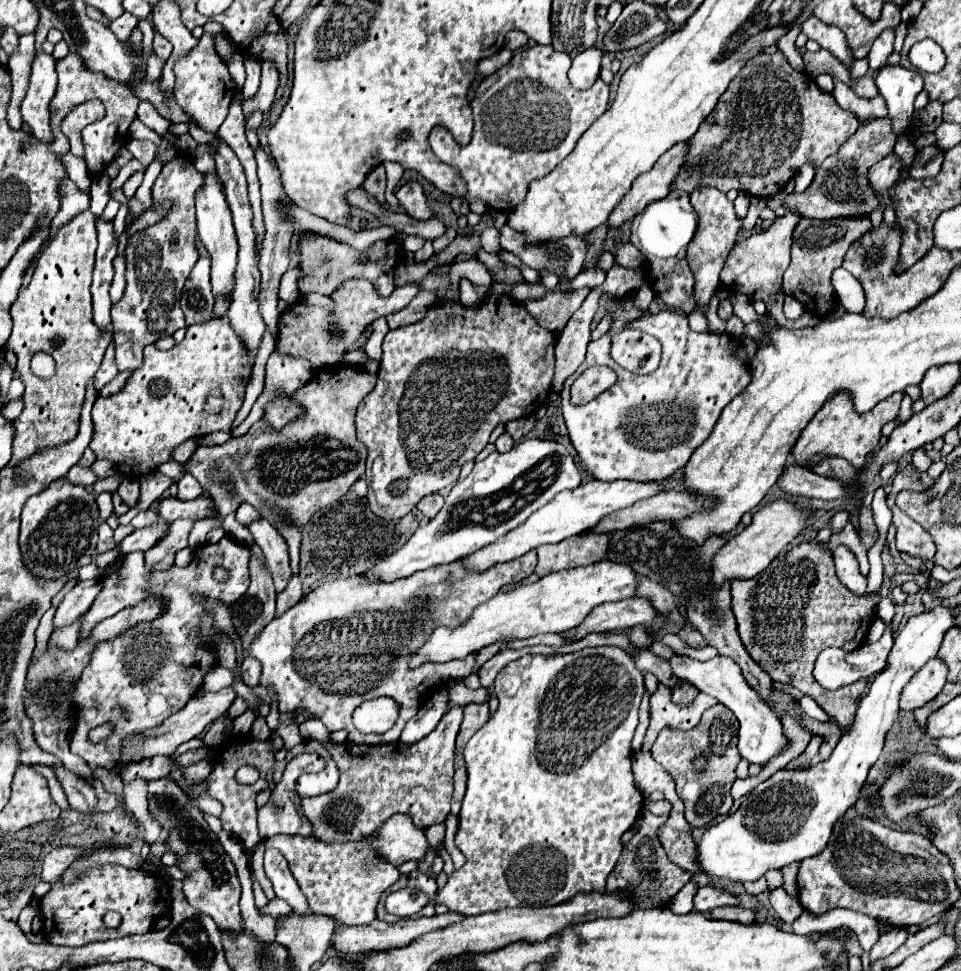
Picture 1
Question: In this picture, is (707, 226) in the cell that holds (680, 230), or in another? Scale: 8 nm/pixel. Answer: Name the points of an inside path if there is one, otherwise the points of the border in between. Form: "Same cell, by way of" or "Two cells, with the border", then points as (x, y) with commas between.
Two cells, with the border (695, 283), (694, 274), (686, 259), (688, 245), (692, 241), (697, 227), (697, 215), (692, 204), (689, 204), (689, 194)

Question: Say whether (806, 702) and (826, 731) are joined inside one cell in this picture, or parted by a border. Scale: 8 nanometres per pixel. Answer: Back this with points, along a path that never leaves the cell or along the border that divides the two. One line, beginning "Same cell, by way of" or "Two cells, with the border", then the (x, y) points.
Two cells, with the border (799, 701), (800, 705), (802, 706), (802, 709), (804, 709), (805, 711), (805, 714), (808, 714), (812, 719), (821, 722), (830, 721)

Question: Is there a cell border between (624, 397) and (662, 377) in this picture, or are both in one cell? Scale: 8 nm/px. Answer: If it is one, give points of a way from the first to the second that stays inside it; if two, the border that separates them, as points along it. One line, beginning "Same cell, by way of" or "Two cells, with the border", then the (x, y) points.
Same cell, by way of (623, 401), (632, 399)

